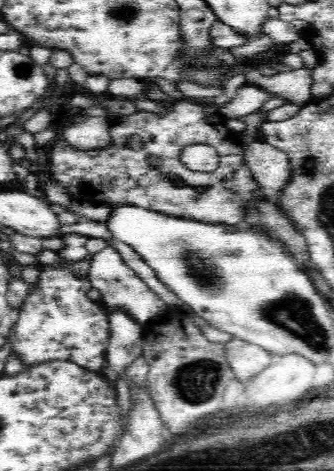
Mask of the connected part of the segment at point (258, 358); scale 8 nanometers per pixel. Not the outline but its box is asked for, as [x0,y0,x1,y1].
[225,336,273,383]

